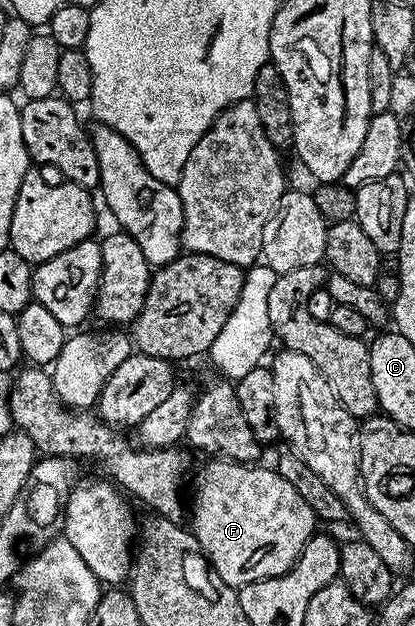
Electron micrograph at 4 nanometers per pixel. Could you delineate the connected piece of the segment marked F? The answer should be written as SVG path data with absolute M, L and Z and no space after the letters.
M227 460L205 462L196 499L190 502L190 531L214 572L235 588L285 574L317 533L314 509L274 468Z

